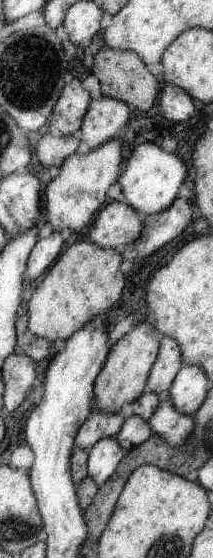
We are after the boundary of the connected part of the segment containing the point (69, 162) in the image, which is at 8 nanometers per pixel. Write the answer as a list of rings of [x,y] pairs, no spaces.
[[[118,139],[107,141],[85,156],[74,153],[68,156],[60,168],[60,173],[46,185],[46,211],[48,221],[54,232],[66,231],[69,234],[84,231],[100,212],[108,187],[121,177],[120,175],[120,143]]]

